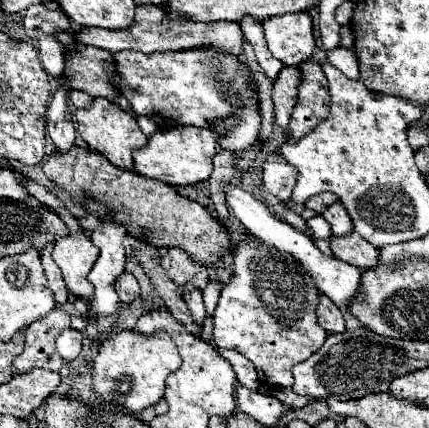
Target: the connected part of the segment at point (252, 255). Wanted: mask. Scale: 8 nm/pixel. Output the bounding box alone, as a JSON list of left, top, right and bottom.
[214,236,328,386]

